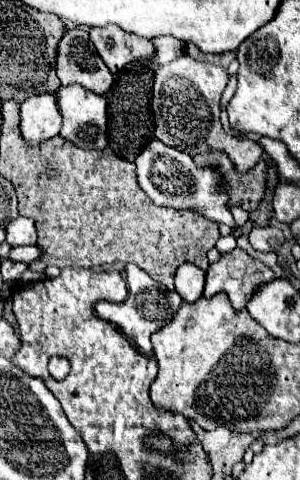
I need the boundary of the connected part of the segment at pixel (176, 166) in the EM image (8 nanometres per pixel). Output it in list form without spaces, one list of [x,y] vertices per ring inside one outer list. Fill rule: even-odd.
[[[153,139],[137,157],[137,181],[139,187],[145,191],[145,195],[159,207],[171,207],[171,209],[189,209],[199,213],[201,217],[223,223],[229,227],[235,227],[233,215],[229,211],[229,189],[223,181],[223,175],[219,175],[217,167],[199,167],[191,159],[191,155],[185,155],[183,151],[175,151],[173,147],[161,143],[159,139]]]

